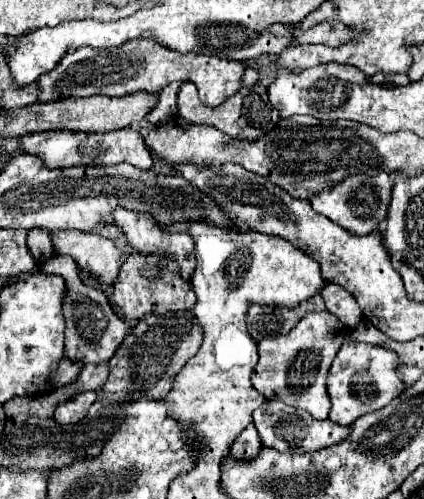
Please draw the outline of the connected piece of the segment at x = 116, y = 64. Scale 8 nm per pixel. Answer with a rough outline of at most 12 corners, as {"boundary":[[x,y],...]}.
{"boundary":[[141,34],[79,48],[39,78],[39,102],[195,82],[207,106],[241,88],[243,62],[181,54]]}

